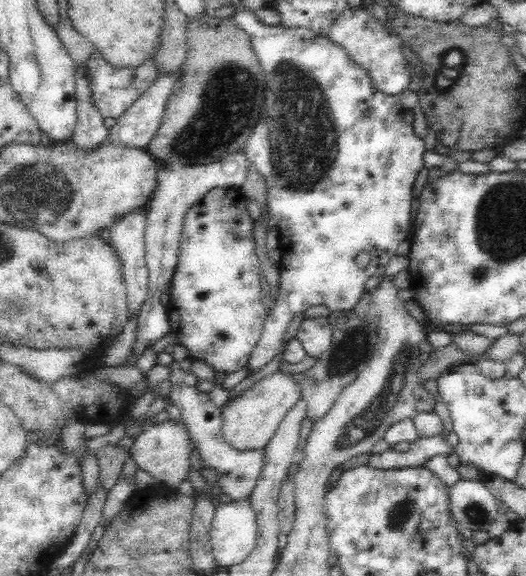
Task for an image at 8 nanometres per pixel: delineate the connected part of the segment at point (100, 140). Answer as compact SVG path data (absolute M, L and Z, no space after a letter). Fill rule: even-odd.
M86 62L81 63L76 69L75 84L76 84L76 113L77 126L73 131L73 136L70 138L73 144L85 152L94 151L96 148L102 147L107 143L108 127L105 126L105 118L91 97L91 76L89 76Z

